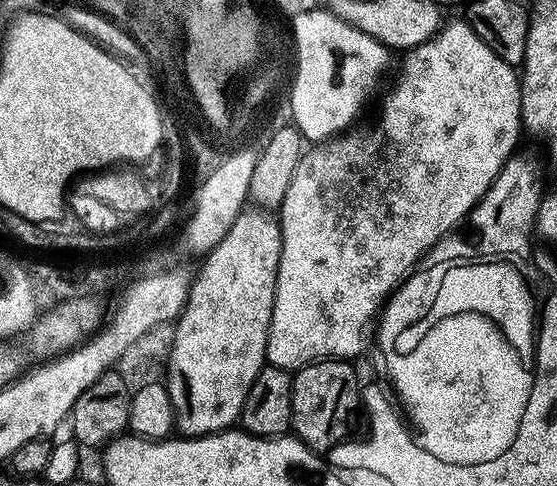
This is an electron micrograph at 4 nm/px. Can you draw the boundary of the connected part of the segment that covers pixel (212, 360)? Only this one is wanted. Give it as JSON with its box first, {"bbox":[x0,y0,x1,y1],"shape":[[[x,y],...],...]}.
{"bbox":[165,209,283,437],"shape":[[[247,209],[243,214],[233,221],[229,233],[211,251],[206,252],[203,268],[192,278],[191,288],[188,291],[187,303],[183,307],[174,324],[174,335],[169,350],[166,352],[167,359],[167,379],[165,386],[169,393],[169,401],[173,403],[173,413],[175,414],[175,431],[183,437],[194,437],[197,435],[216,435],[219,431],[234,428],[240,422],[245,397],[249,397],[249,388],[253,381],[257,381],[257,373],[267,363],[267,338],[271,328],[271,318],[273,317],[273,305],[275,304],[275,286],[277,285],[277,273],[279,272],[279,254],[283,251],[283,234],[279,232],[279,224],[266,210]]]}

